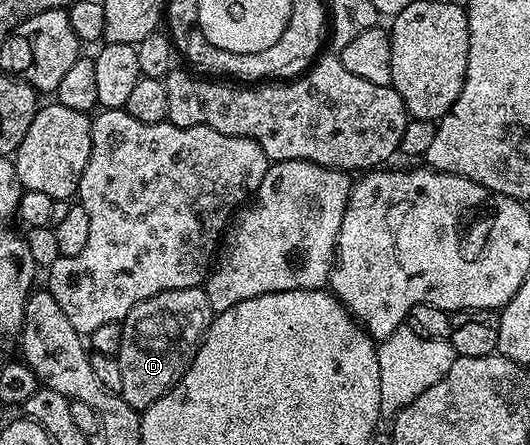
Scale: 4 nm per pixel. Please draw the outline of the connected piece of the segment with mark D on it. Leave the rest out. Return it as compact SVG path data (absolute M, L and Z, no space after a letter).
M202 286L190 287L189 289L173 289L165 293L157 293L141 305L137 305L122 320L123 336L121 337L121 349L118 353L119 364L121 365L121 395L133 409L140 413L147 410L153 401L157 401L173 384L186 373L203 337L207 333L207 326L210 325L213 312L209 305L209 297Z

